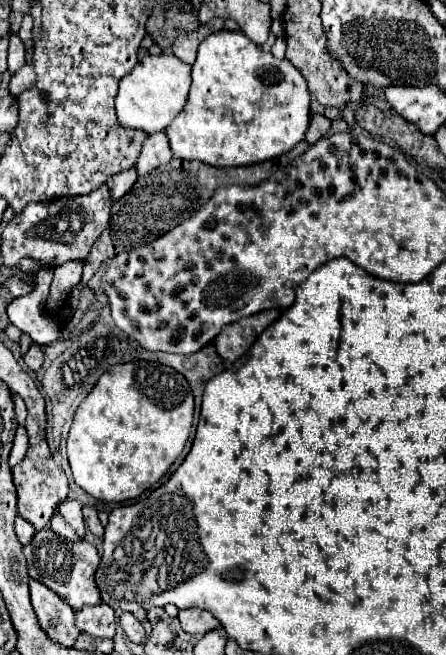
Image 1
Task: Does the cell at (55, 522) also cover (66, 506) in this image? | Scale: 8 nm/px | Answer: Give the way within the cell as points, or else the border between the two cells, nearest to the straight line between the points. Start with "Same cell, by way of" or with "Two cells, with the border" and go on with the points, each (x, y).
Two cells, with the border (55, 514), (58, 514), (60, 517), (62, 517), (62, 519), (64, 519), (66, 523), (69, 523), (70, 527), (72, 527), (72, 529), (82, 539)

